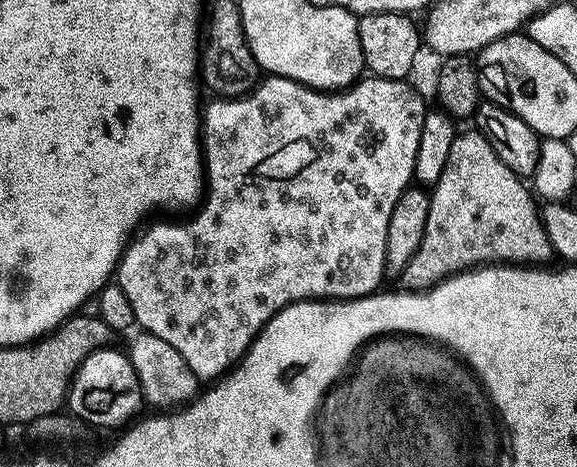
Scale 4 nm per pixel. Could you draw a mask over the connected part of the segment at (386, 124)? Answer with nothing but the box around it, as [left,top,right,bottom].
[116,76,428,383]

